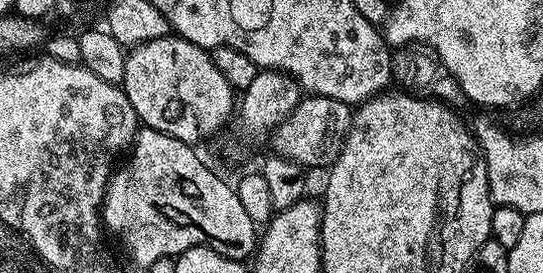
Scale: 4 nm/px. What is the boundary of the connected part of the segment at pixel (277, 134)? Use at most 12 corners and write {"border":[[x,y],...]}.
{"border":[[307,95],[274,128],[272,150],[307,169],[332,166],[350,104]]}

